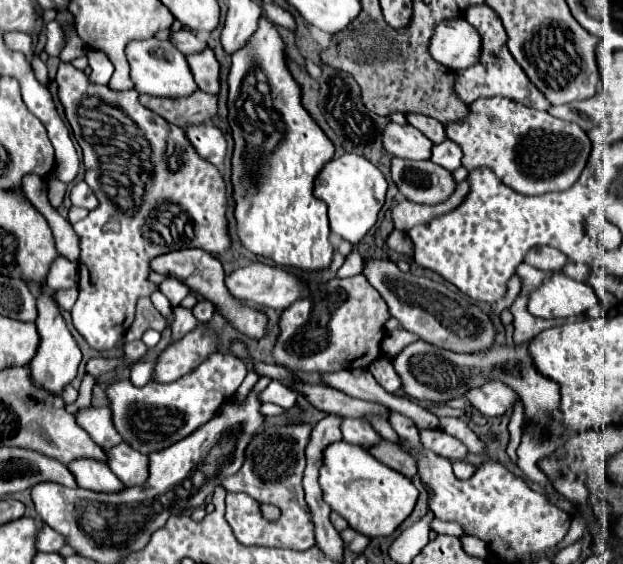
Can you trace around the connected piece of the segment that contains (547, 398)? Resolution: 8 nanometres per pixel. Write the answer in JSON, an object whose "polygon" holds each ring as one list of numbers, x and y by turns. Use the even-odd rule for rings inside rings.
{"polygon":[[417,340,409,346,405,346,395,358,393,366,397,374,403,380,403,390,407,396,419,400,419,402,433,402,433,404,445,404,447,400,461,398,471,388,479,388,483,382,489,382,491,378,507,384,513,388,525,406,525,426,523,438,537,434,543,442,555,444,557,448,567,442,567,438,575,436,577,432,567,430,567,426,561,426,555,422,553,412,559,410,559,384,535,370,535,364,531,362,529,354,529,342,525,344,495,344,491,350,481,354,457,354,443,348,435,348,433,344,427,344,423,340]]}

